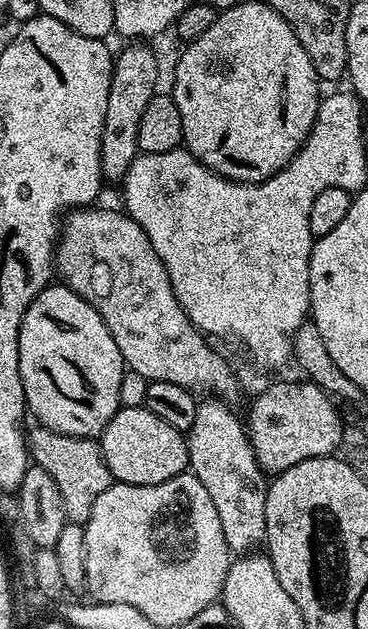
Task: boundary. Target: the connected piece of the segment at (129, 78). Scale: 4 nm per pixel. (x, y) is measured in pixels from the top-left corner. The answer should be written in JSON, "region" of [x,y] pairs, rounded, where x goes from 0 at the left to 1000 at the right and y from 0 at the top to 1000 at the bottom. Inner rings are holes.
{"region":[[[351,70],[332,86],[315,87],[302,121],[302,146],[291,146],[291,184],[274,211],[274,273],[288,285],[326,291],[356,261],[375,248],[372,211],[378,210],[378,189],[389,186],[389,172],[413,159],[427,137],[427,92],[394,75],[394,70]]]}

